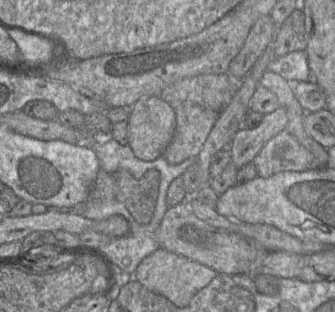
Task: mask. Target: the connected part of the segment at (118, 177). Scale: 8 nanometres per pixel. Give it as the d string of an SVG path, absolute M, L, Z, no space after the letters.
M100 169L83 206L116 199L126 206L138 224L147 224L155 211L160 181L161 174L154 169L139 180L127 170L109 173Z

